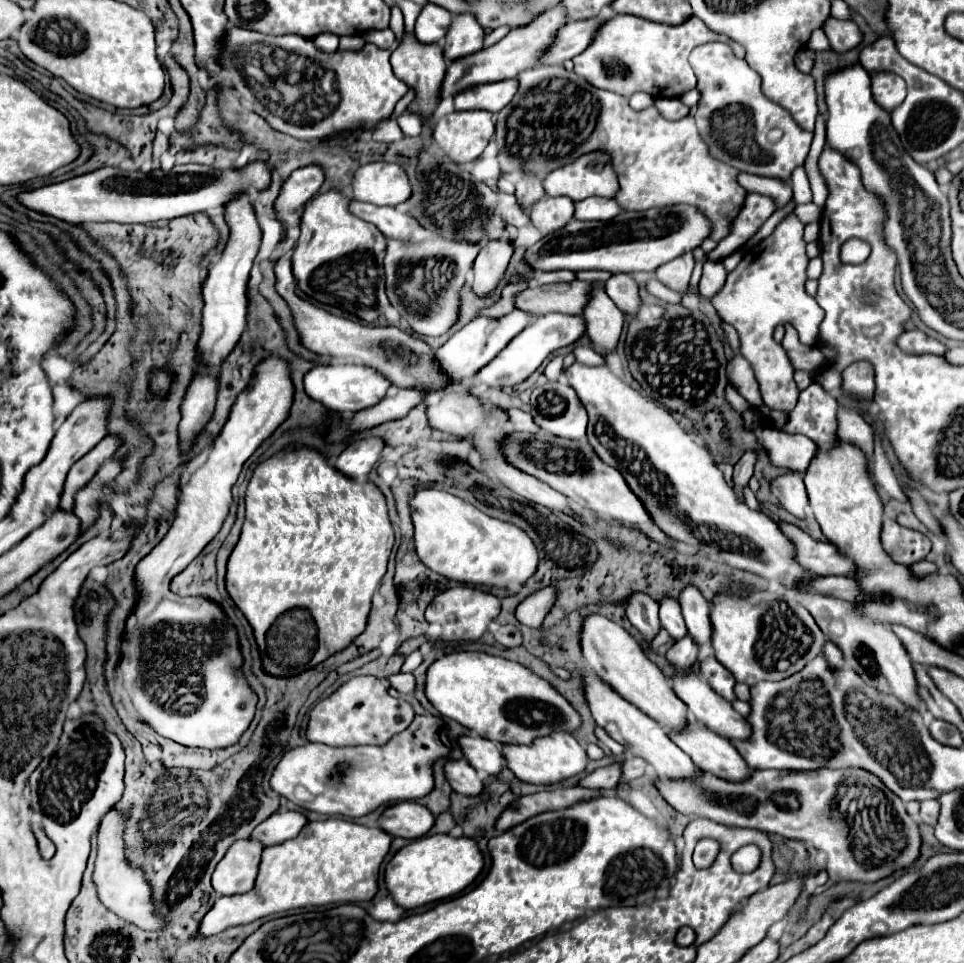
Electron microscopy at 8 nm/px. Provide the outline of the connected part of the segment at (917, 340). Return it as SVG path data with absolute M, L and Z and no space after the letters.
M909 330L897 338L897 346L907 354L945 354L945 346L921 330Z

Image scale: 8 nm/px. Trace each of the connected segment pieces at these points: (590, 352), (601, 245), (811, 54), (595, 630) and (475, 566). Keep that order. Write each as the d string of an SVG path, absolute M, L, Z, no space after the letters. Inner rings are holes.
M575 348L575 356L583 364L605 364L605 360L593 348Z
M675 204L641 212L621 212L609 222L569 222L561 232L541 238L525 252L537 270L609 270L617 272L655 272L669 260L687 254L703 244L711 234L711 220L695 206Z
M803 48L797 52L795 56L795 65L801 72L809 74L813 70L813 64L815 64L815 50L811 48Z
M591 614L583 620L581 626L581 654L583 664L587 664L589 670L593 670L601 680L605 680L609 686L613 686L625 700L641 708L647 716L657 720L665 728L681 728L687 722L687 708L677 700L669 680L663 676L663 672L645 656L643 648L635 642L635 638L613 620Z
M423 488L413 494L409 500L411 508L411 524L413 524L413 540L415 540L415 554L417 558L433 572L457 580L463 584L473 584L473 586L505 586L507 582L517 582L523 584L527 578L533 576L537 570L537 548L533 540L517 526L501 522L497 518L491 518L477 510L473 504L437 490L437 488Z

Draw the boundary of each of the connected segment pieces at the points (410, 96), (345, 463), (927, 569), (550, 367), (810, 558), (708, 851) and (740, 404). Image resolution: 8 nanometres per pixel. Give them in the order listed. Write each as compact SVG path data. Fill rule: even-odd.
M409 90L407 94L396 104L394 111L390 117L397 119L401 114L405 112L407 106L414 100L414 98L415 92L413 92L413 90Z
M365 438L365 440L353 440L343 450L343 454L335 462L335 470L339 468L341 474L347 478L351 476L355 482L365 482L367 474L379 460L381 450L385 448L385 442L379 438Z
M919 560L919 562L911 564L911 566L909 566L909 570L911 570L911 572L915 572L915 576L917 576L917 578L923 578L925 574L929 576L931 572L933 572L933 574L935 574L935 572L939 572L939 568L937 568L933 562L929 562L929 560Z
M559 356L559 358L553 358L549 364L547 364L547 368L545 368L545 378L549 380L549 382L555 382L555 380L559 380L561 378L561 368L563 368L563 358Z
M779 524L781 530L795 542L797 546L797 560L801 566L811 570L817 576L855 576L857 578L857 566L841 554L839 548L831 542L817 542L803 530L799 530L793 524Z
M699 840L697 854L693 854L695 868L709 868L717 858L719 848L721 848L721 844L717 840Z
M730 382L727 383L727 388L725 390L725 397L731 407L739 414L742 415L745 410L749 409L748 402L733 388Z

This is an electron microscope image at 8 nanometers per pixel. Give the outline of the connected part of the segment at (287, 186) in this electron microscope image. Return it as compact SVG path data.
M309 164L309 166L303 166L299 170L295 170L285 182L283 182L283 188L281 188L281 194L279 198L275 200L275 212L277 212L277 218L287 226L295 226L299 222L299 218L295 218L293 210L295 208L303 208L307 204L309 198L313 198L321 184L325 182L325 172L321 166L317 164Z

